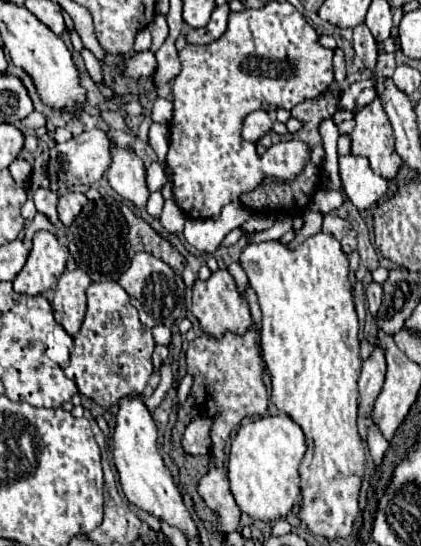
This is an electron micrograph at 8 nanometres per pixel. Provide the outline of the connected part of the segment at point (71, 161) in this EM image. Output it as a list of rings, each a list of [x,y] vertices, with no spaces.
[[[100,129],[84,131],[78,137],[72,137],[66,143],[58,143],[52,149],[46,149],[42,155],[34,159],[32,173],[30,173],[30,183],[26,187],[28,193],[34,193],[36,189],[52,189],[54,193],[60,193],[60,189],[72,189],[76,185],[92,185],[102,179],[104,171],[110,167],[110,137],[108,133]]]

